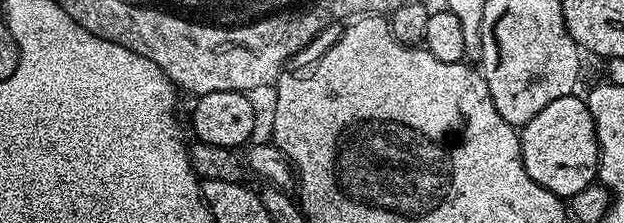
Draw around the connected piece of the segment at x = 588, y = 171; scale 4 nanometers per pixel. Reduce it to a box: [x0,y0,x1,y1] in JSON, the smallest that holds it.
[519,95,601,199]

